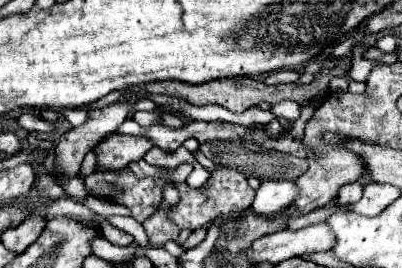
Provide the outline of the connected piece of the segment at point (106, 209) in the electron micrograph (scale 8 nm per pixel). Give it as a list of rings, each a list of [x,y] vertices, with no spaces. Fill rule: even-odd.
[[[88,196],[83,202],[101,217],[110,215],[131,216],[131,210],[123,205],[109,203],[93,196]]]

